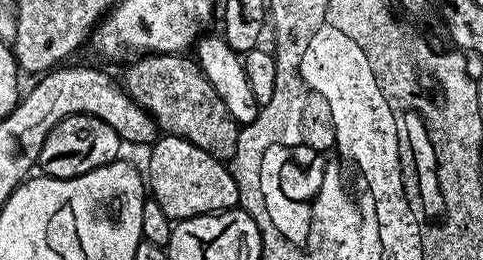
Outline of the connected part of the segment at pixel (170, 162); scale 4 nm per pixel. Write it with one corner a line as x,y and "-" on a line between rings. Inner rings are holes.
174,134
156,138
149,150
146,170
144,166
146,188
151,199
160,206
160,210
171,222
218,213
219,210
235,209
239,205
233,171
221,159

